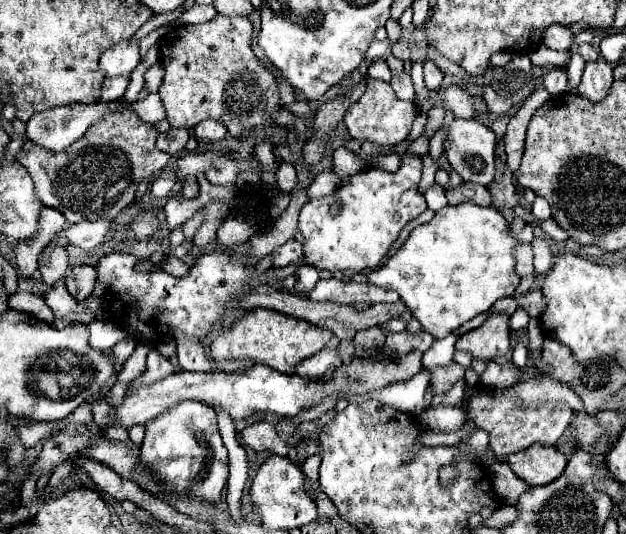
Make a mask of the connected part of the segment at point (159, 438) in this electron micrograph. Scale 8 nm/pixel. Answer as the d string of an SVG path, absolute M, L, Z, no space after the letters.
M182 400L174 408L148 420L140 462L144 462L162 484L172 486L178 496L198 496L208 502L220 502L222 488L228 480L228 450L218 432L216 412L202 402Z

